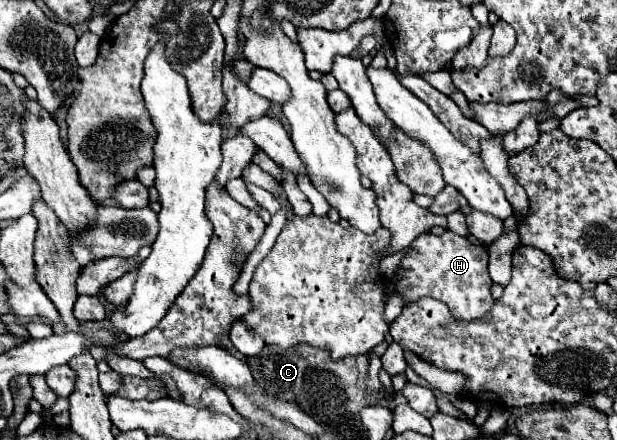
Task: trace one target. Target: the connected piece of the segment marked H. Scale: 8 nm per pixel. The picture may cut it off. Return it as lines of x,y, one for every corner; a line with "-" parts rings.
444,230
442,236
434,236
424,232
412,242
412,250
402,260
400,268
404,274
396,284
396,290
402,294
406,302
414,302
416,298
430,296
444,302
452,316
458,320
476,320
482,318
494,298
490,294
490,274
488,274
488,256
484,246
472,244
468,238
458,236
450,230

